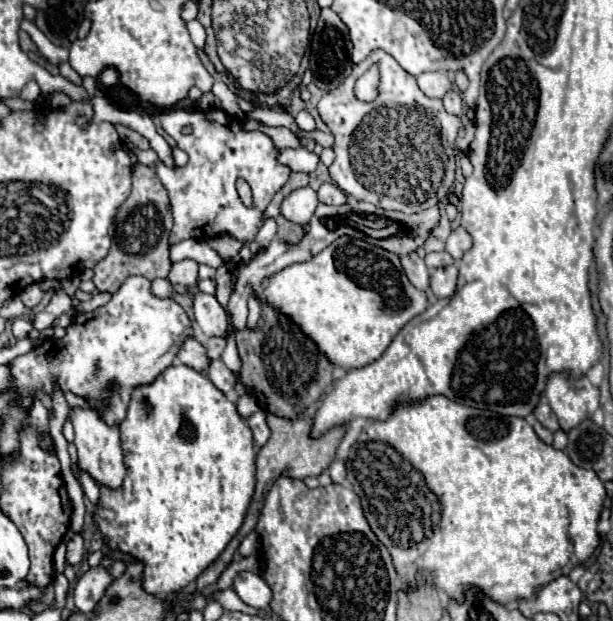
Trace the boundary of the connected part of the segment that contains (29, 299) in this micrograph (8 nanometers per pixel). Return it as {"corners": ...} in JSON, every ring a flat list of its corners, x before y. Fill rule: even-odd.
{"corners":[[30,284,30,286,26,286,26,288,20,292,20,300,24,302,24,306,34,308,34,306,38,306,38,304,40,304,42,294,44,294,44,292,40,290,40,286,38,286,38,284]]}

